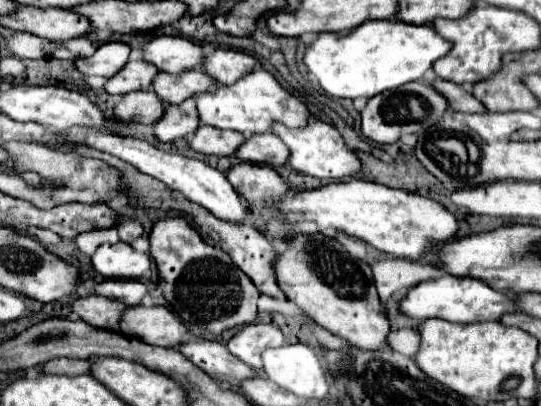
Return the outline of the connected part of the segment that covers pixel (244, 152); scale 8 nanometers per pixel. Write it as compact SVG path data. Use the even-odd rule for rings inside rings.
M260 133L260 135L250 135L246 143L238 149L236 153L242 161L258 163L258 165L286 165L288 163L288 147L282 143L280 137L274 133Z

